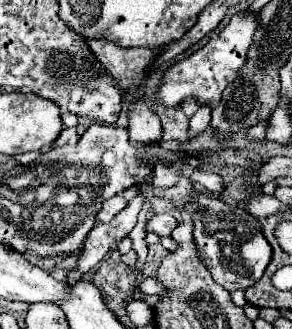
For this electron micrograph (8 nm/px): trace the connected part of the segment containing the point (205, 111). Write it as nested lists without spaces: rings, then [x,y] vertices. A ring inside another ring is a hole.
[[[201,105],[199,111],[191,117],[191,123],[189,123],[189,135],[195,137],[199,135],[203,129],[207,129],[211,123],[211,105]]]

